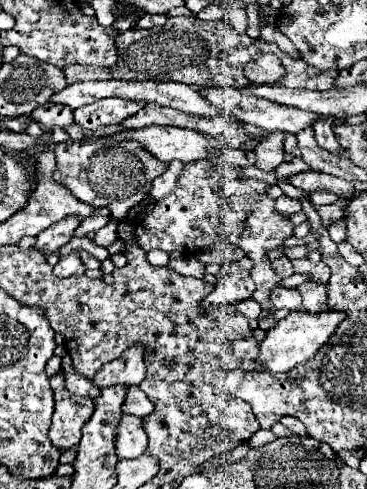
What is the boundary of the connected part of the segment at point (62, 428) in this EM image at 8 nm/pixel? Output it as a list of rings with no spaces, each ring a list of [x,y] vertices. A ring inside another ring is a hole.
[[[63,374],[51,378],[55,392],[55,412],[49,428],[49,438],[55,448],[75,448],[81,440],[81,428],[93,414],[93,400],[87,396],[75,396],[65,388]]]

